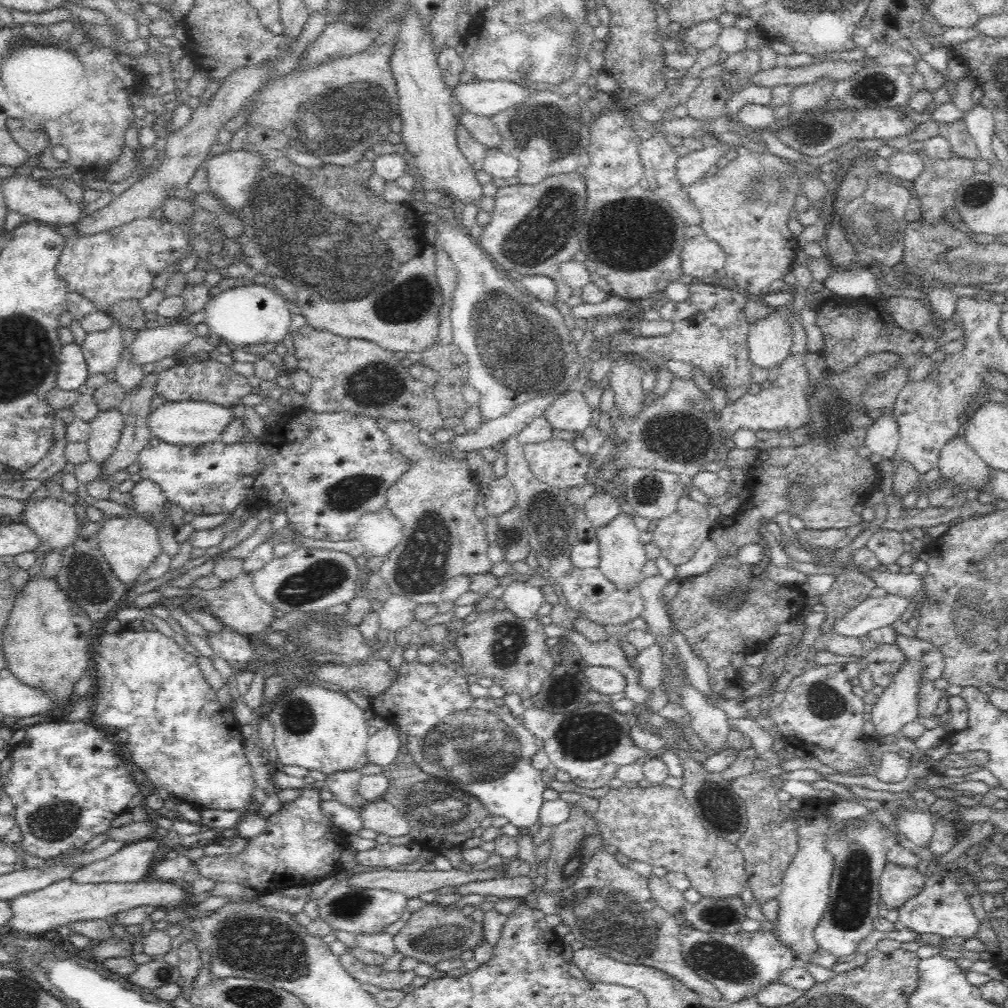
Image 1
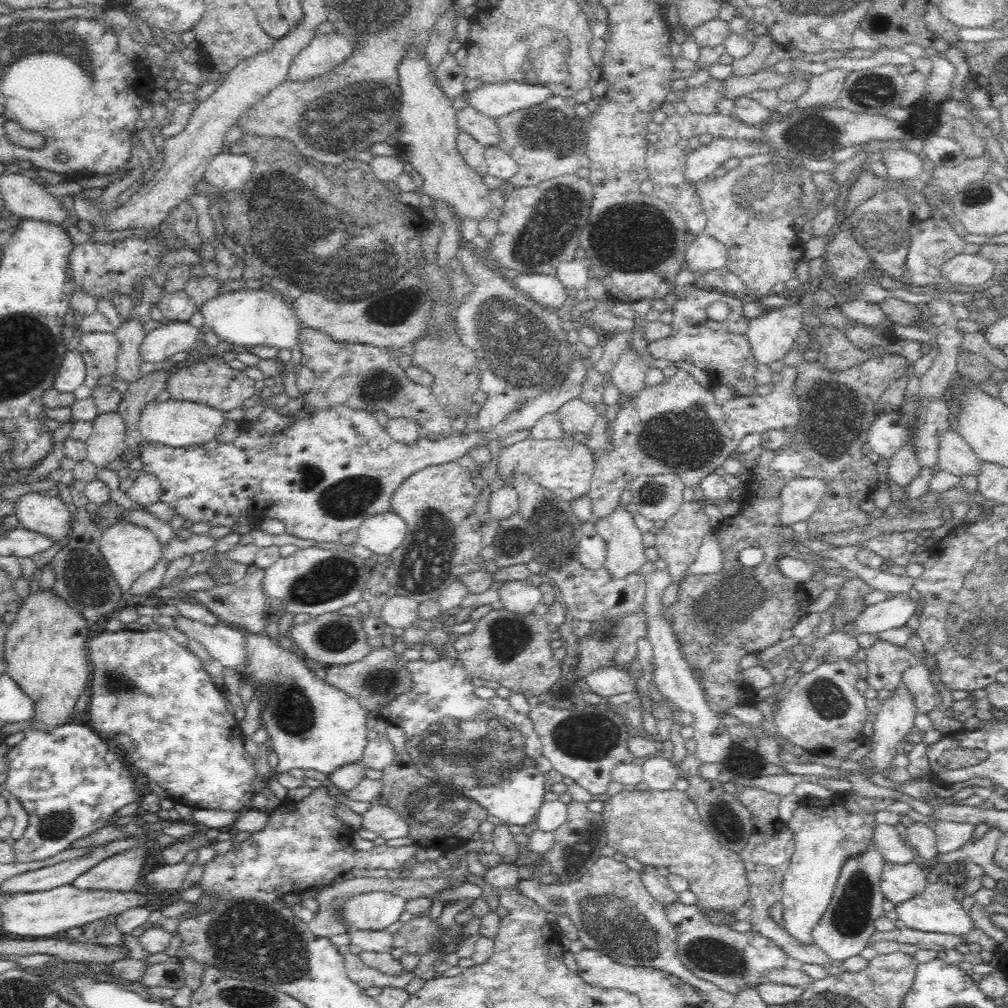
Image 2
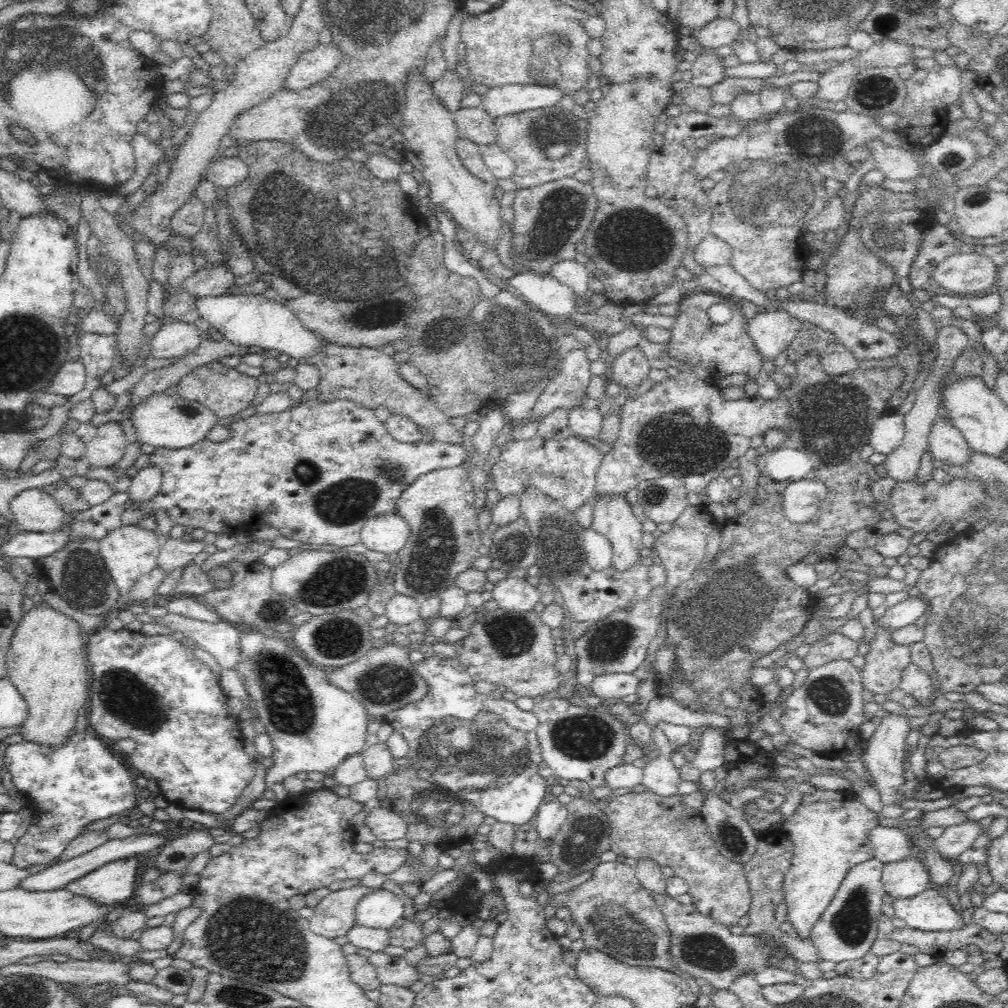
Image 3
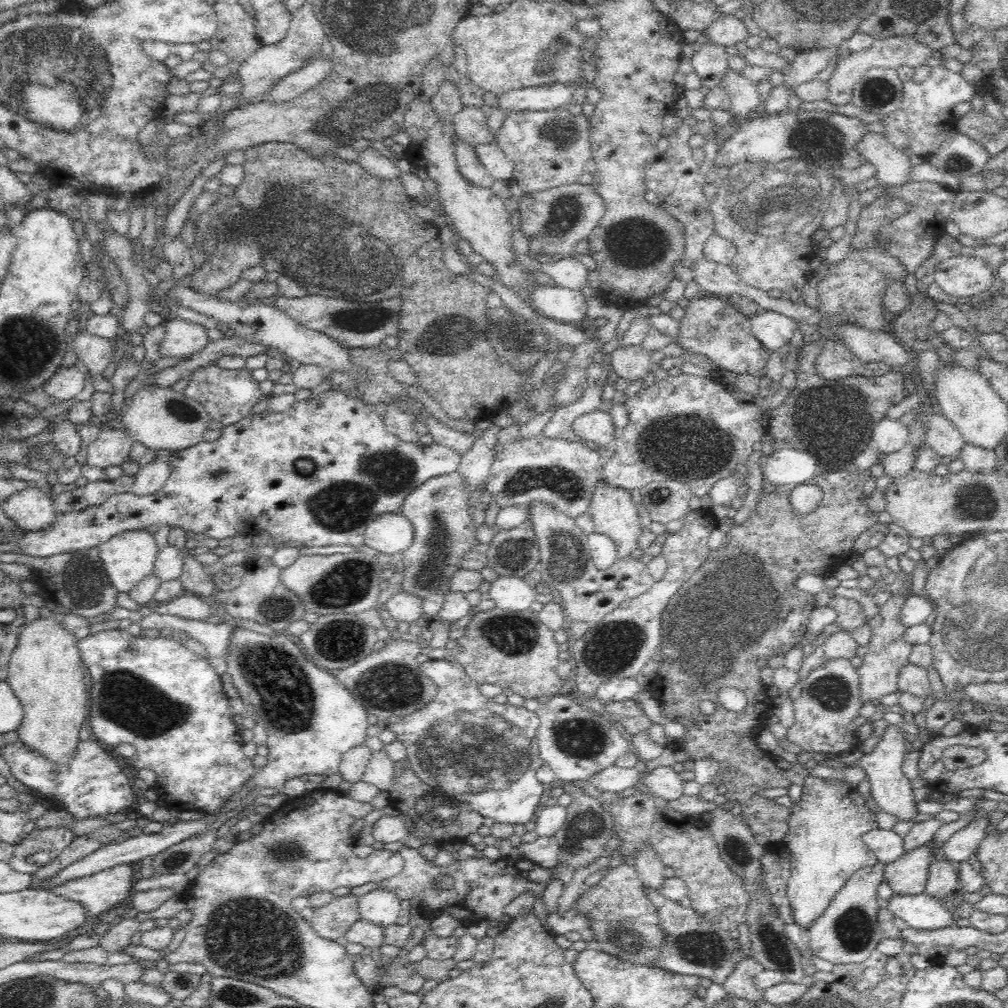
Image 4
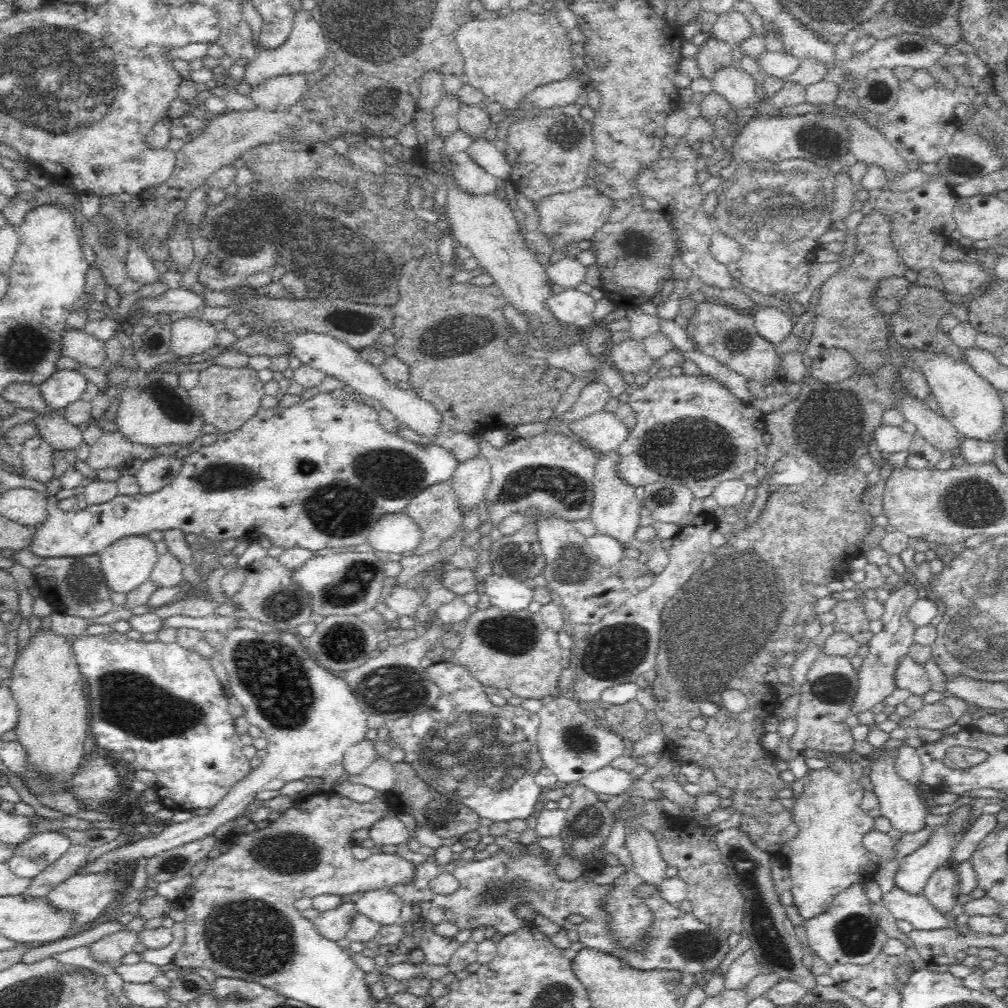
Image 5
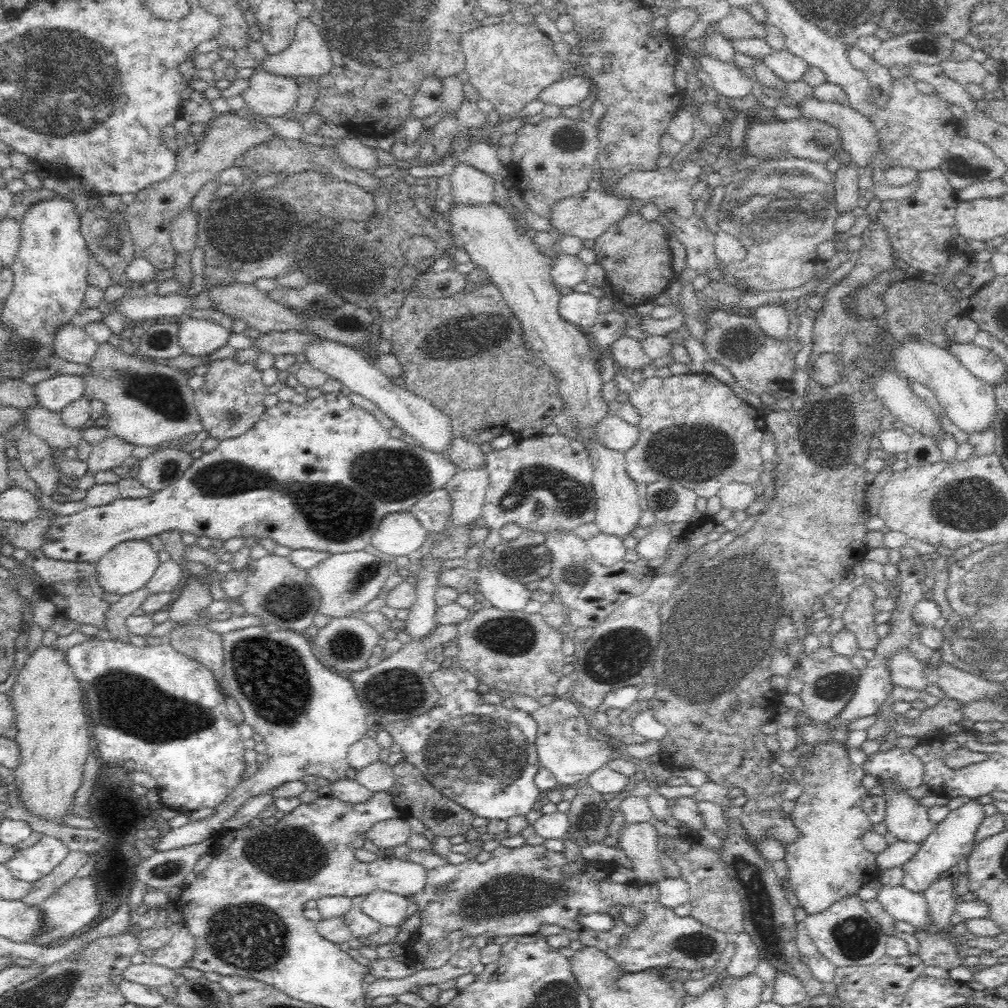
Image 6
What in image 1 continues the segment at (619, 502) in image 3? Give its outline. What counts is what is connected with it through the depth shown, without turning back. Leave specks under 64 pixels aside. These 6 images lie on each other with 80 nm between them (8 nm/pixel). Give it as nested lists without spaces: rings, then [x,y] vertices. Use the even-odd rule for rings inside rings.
[[[620,512],[608,525],[597,530],[597,538],[600,542],[600,564],[599,569],[606,575],[606,578],[616,586],[632,586],[641,582],[642,567],[648,560],[644,550],[644,544],[640,542],[641,532],[638,530],[634,518]]]

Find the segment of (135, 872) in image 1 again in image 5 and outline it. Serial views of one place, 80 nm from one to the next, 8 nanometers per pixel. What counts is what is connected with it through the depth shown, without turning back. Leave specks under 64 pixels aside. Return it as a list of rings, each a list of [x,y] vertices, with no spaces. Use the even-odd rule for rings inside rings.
[[[84,873],[75,875],[66,879],[59,886],[56,886],[48,894],[47,900],[50,905],[59,912],[59,914],[71,914],[73,924],[71,928],[80,928],[84,924],[93,922],[104,910],[113,906],[115,899],[119,899],[119,891],[125,884],[125,878],[122,876],[113,876],[112,874],[103,873]]]

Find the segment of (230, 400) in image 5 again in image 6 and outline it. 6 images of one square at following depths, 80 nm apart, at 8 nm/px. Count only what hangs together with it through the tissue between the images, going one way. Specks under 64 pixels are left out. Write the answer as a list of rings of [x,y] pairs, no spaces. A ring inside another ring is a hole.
[[[227,358],[213,361],[204,376],[206,381],[204,386],[195,392],[194,405],[208,438],[219,442],[240,438],[264,418],[267,410],[264,399],[269,392],[262,381],[262,370],[256,366],[254,360],[242,362],[238,358]]]

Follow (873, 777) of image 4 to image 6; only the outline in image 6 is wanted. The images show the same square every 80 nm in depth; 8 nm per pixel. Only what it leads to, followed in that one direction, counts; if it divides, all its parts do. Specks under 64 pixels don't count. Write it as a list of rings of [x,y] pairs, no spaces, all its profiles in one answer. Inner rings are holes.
[[[880,779],[879,784],[887,790],[883,798],[887,804],[884,823],[888,832],[896,836],[898,841],[920,846],[935,827],[927,813],[927,808],[920,805],[916,799],[898,791],[900,785],[890,783],[888,779]]]

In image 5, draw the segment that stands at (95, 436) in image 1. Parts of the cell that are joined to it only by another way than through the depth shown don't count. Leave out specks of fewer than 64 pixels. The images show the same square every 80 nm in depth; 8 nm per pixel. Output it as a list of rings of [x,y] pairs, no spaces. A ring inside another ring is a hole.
[[[109,432],[90,447],[88,467],[94,471],[115,468],[131,458],[133,443],[118,432]]]

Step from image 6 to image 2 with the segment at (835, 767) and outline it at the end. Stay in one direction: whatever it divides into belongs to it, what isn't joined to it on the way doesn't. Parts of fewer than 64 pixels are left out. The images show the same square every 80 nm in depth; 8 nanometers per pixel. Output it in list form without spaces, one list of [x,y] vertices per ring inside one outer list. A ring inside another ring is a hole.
[[[838,793],[826,798],[807,798],[801,800],[800,806],[793,812],[793,817],[787,823],[788,829],[794,835],[794,853],[789,868],[783,877],[783,894],[781,902],[784,908],[784,929],[798,943],[808,945],[813,943],[813,931],[818,925],[822,914],[827,910],[836,884],[842,876],[842,870],[846,868],[846,862],[852,858],[860,858],[866,854],[871,843],[872,834],[877,825],[875,816],[863,812],[853,812],[848,808],[841,807],[841,799]]]

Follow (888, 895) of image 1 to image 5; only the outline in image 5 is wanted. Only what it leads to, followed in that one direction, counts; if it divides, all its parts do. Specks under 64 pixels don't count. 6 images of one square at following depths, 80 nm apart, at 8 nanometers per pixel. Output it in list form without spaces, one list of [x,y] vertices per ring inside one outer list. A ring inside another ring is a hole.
[[[962,805],[953,810],[947,816],[938,828],[930,830],[928,840],[914,854],[906,856],[900,861],[900,872],[896,874],[896,887],[904,890],[909,894],[922,894],[928,880],[934,876],[936,870],[946,867],[954,867],[954,851],[962,837],[971,829],[973,822],[972,809],[970,805]]]

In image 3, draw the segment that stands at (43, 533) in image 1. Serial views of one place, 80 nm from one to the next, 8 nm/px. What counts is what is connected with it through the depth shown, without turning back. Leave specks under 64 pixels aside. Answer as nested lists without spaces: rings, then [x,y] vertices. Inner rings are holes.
[[[42,488],[24,490],[10,500],[12,521],[26,532],[48,533],[64,525],[65,514],[54,497]]]

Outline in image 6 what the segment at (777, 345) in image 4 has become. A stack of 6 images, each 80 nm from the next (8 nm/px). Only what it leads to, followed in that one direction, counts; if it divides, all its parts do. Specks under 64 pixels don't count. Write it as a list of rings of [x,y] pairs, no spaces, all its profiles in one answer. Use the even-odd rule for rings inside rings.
[[[784,301],[759,306],[753,309],[750,315],[758,323],[764,334],[772,338],[784,338],[784,336],[787,336],[790,317],[786,313]]]

